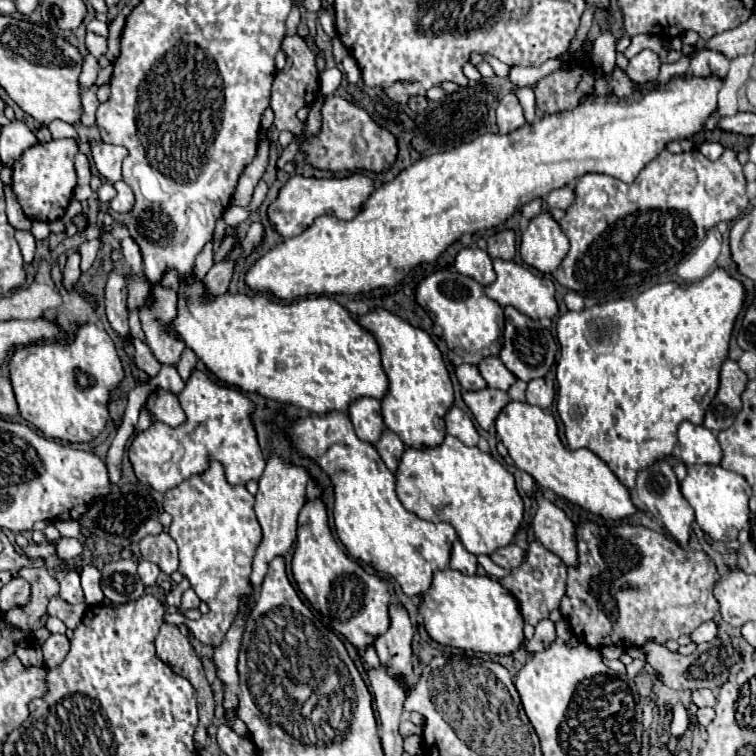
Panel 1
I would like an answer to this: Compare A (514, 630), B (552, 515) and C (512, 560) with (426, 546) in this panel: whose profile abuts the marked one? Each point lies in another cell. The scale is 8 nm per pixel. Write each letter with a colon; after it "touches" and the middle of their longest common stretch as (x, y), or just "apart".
A: touches (441, 570)
B: apart
C: apart

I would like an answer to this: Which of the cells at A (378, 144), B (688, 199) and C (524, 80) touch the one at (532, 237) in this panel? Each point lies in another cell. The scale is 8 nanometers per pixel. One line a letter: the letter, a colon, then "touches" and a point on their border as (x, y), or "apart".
A: apart
B: touches (568, 247)
C: apart

